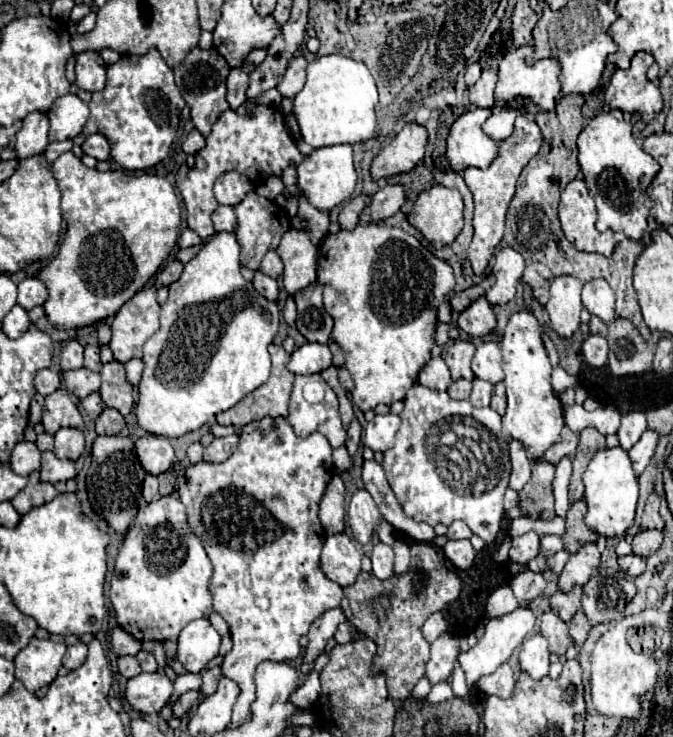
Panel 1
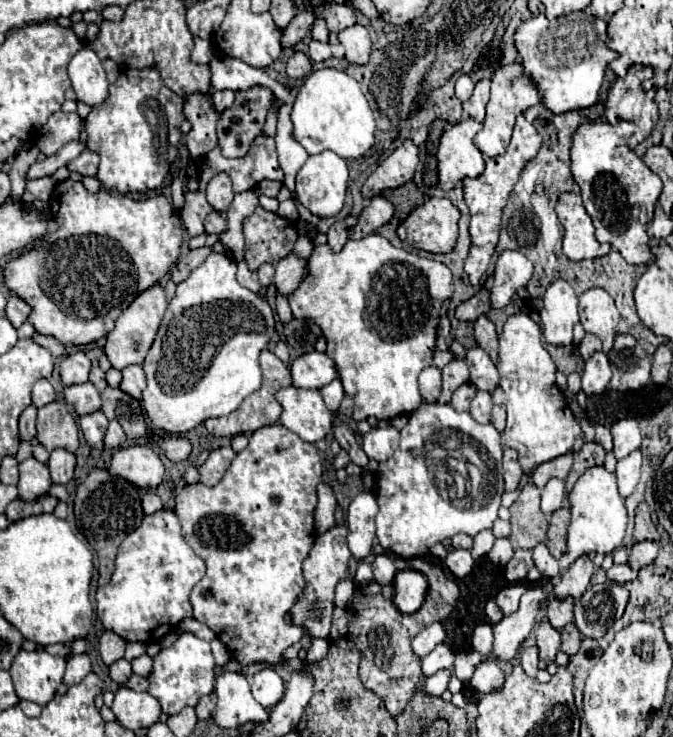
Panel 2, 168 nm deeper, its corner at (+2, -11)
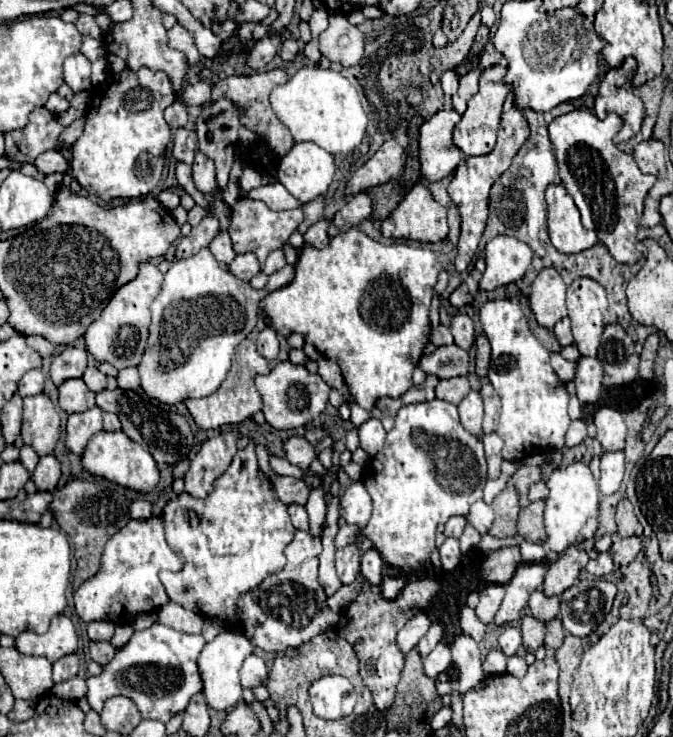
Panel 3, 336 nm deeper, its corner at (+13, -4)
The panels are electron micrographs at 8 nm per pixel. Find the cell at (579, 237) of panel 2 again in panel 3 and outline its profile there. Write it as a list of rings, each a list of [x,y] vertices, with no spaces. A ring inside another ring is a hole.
[[[549,186],[547,194],[547,232],[551,244],[565,254],[577,254],[591,248],[597,236],[583,228],[579,210],[567,190],[559,186]]]

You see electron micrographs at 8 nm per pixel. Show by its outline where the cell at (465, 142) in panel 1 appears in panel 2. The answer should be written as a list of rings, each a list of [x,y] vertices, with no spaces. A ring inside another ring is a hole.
[[[474,119],[460,121],[444,131],[438,147],[438,177],[440,187],[448,191],[464,177],[480,177],[484,173],[484,155],[474,145],[474,135],[482,123]]]

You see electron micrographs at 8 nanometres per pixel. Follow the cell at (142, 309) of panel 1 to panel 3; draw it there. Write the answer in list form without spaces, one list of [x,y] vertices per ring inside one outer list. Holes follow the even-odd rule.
[[[141,262],[139,274],[113,294],[109,304],[103,308],[101,316],[89,324],[83,336],[87,352],[97,362],[109,362],[117,370],[137,366],[141,362],[141,356],[147,348],[147,336],[149,336],[149,322],[151,322],[149,308],[161,290],[161,282],[163,282],[163,274],[159,272],[159,268],[151,262]]]

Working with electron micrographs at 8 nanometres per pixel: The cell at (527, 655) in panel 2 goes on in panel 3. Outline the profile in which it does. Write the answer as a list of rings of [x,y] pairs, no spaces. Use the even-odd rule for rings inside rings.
[[[511,624],[499,634],[497,640],[499,640],[499,646],[501,646],[503,654],[513,656],[517,652],[517,648],[521,646],[521,630],[515,624]]]

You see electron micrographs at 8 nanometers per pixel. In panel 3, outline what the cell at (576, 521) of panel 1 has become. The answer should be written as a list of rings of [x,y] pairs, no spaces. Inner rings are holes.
[[[543,500],[531,502],[529,506],[521,508],[519,520],[517,520],[517,532],[527,542],[545,542],[547,534],[543,530]]]

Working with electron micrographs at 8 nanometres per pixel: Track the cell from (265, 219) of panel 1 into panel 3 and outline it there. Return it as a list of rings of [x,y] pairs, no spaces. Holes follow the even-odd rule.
[[[239,198],[237,204],[233,206],[233,216],[231,216],[231,224],[229,224],[229,236],[233,240],[233,250],[237,254],[245,254],[245,252],[253,252],[259,262],[263,264],[267,254],[275,248],[281,248],[289,236],[297,230],[297,226],[303,222],[303,212],[301,208],[293,208],[293,210],[271,210],[267,204],[259,202],[259,200],[247,200],[247,198]]]

